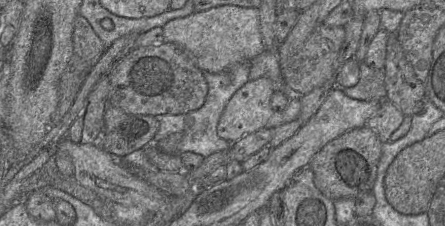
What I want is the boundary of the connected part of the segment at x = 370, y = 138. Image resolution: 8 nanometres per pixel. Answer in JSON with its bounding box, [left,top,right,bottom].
[309,126,382,201]

